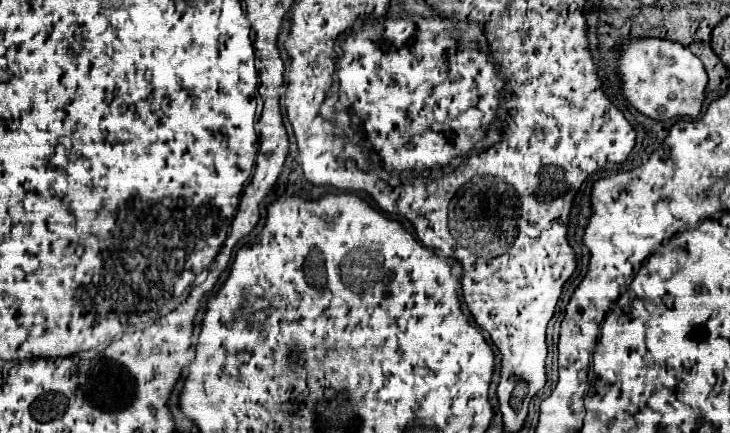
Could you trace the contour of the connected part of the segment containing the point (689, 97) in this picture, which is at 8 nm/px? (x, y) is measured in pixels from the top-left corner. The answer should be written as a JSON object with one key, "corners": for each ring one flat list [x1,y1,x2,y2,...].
{"corners":[[630,39,620,49,620,79,628,101,650,119,696,117,704,101,708,75,702,61,684,45,668,39]]}

